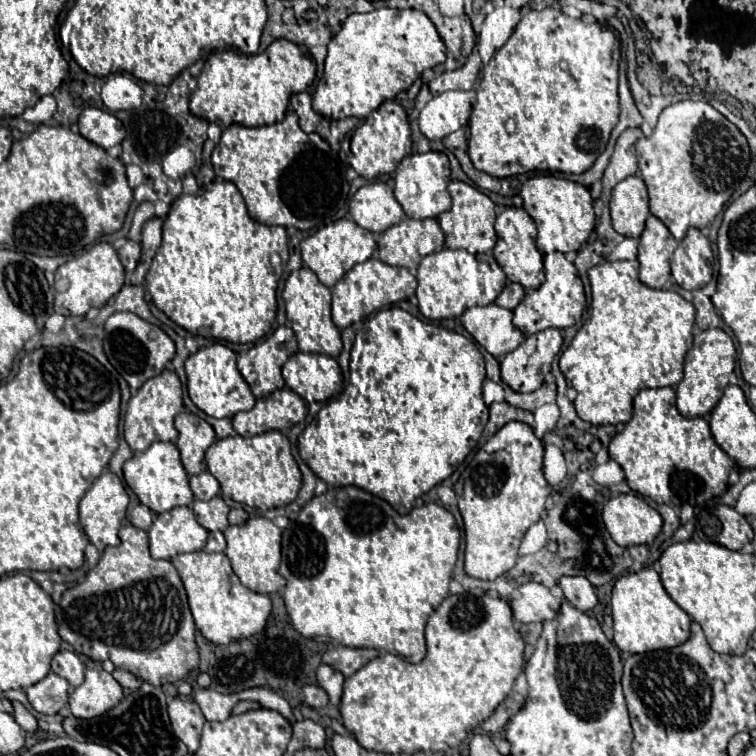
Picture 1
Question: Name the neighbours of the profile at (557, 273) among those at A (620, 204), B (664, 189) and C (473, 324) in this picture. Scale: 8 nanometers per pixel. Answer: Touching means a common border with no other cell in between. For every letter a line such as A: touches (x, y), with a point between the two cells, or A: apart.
A: apart
B: apart
C: touches (515, 325)

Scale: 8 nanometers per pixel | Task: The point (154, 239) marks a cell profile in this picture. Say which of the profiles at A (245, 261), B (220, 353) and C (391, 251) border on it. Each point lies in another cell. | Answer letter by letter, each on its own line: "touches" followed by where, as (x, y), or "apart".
A: touches (155, 252)
B: apart
C: apart

